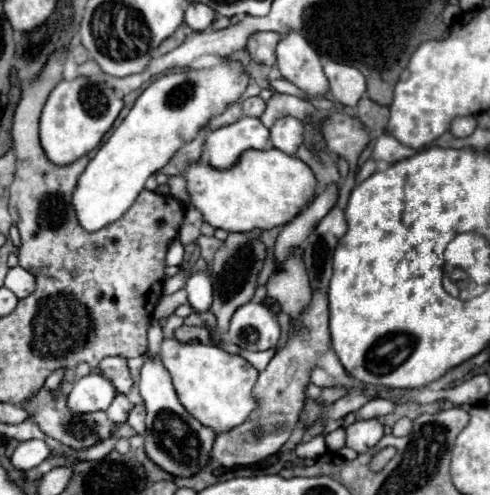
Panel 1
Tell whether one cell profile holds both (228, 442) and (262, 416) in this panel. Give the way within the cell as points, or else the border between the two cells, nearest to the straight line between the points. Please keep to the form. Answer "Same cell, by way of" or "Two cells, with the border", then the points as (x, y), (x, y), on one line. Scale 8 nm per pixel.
Same cell, by way of (244, 428)

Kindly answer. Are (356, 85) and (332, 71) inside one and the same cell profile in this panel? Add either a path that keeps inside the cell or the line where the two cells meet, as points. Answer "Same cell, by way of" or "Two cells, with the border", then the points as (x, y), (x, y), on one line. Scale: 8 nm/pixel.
Same cell, by way of (336, 69)

